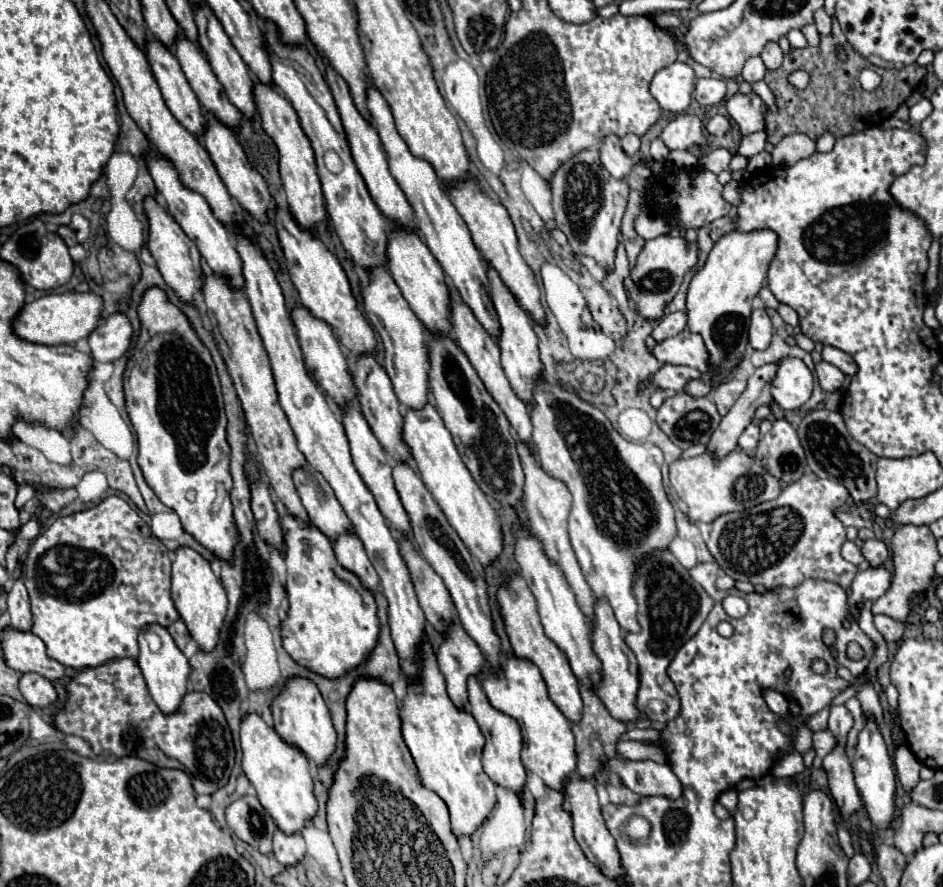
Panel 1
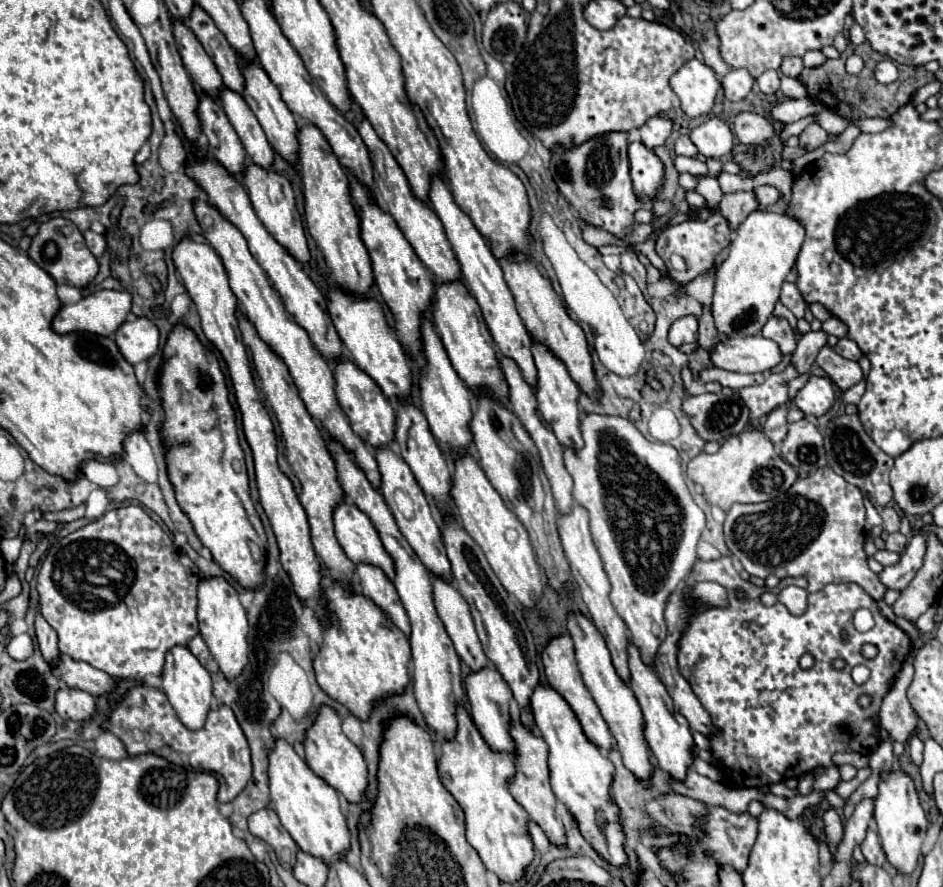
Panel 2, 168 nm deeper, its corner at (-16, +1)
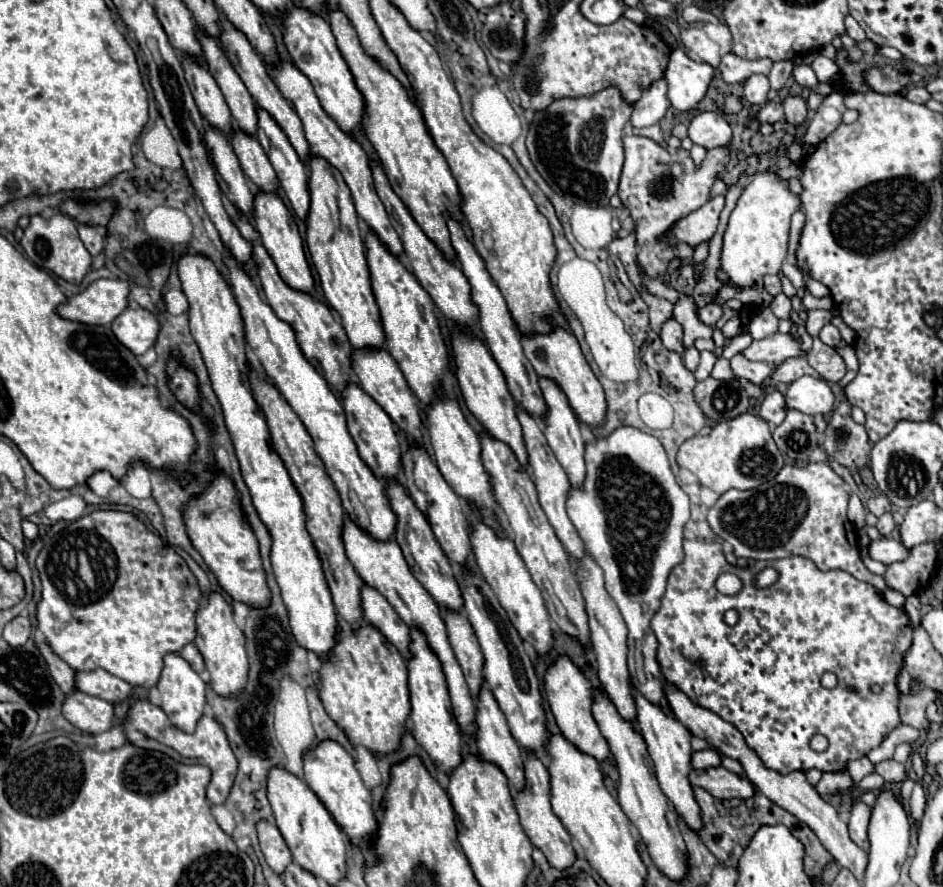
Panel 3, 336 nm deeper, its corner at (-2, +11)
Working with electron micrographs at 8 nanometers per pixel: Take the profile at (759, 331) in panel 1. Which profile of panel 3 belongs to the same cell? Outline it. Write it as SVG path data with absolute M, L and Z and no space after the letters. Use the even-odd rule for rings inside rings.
M766 307L766 309L760 309L752 315L750 319L750 335L754 339L762 339L762 337L770 337L778 331L778 319L776 315Z

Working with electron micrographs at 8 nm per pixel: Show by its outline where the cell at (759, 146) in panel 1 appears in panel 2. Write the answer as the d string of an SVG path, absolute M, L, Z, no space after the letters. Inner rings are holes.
M814 115L806 117L806 119L802 119L802 121L796 121L796 123L790 123L790 125L786 125L786 129L780 133L780 139L782 141L786 141L788 137L792 137L792 135L800 135L802 133L802 129L808 125L808 123L812 123L816 120Z

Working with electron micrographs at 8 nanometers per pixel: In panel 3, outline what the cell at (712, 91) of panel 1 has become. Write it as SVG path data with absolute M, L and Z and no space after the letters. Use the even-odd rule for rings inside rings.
M724 55L720 61L720 73L726 83L742 83L754 73L770 73L770 59L760 59L760 61L744 61L738 55Z

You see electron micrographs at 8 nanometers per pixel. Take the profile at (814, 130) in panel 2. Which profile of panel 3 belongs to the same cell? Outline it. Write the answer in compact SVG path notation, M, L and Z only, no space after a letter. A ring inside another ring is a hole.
M786 97L782 105L784 105L784 117L786 117L788 125L800 127L806 123L808 107L806 107L806 101L802 97Z

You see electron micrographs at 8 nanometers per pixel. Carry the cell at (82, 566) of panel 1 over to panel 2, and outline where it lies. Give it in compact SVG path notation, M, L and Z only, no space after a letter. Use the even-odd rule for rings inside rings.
M128 505L104 513L98 521L70 533L48 549L38 573L38 593L42 615L58 633L60 651L76 661L90 663L116 679L142 681L146 675L160 675L164 657L174 645L188 647L198 635L198 567L190 559L180 559L180 549L170 535L150 519L142 507Z

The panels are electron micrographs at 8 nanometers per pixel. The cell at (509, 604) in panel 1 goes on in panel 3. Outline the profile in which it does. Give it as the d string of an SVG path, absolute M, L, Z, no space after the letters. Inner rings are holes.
M560 655L556 657L556 661L552 665L548 665L546 675L544 675L544 689L546 689L546 697L550 703L550 709L554 713L554 719L562 731L562 735L576 745L582 753L588 753L592 757L596 757L600 763L606 759L606 755L610 753L606 739L600 735L600 729L592 717L590 705L592 705L592 685L590 681L584 677L584 673L572 663L570 657Z

